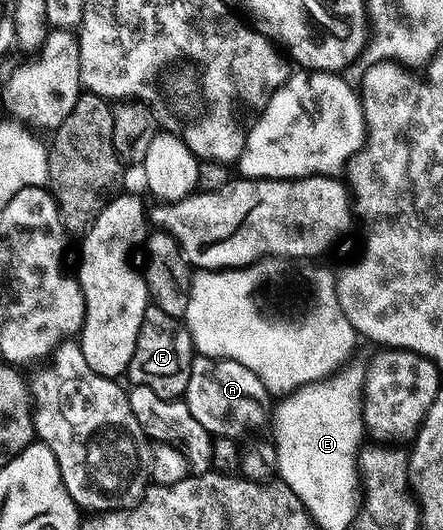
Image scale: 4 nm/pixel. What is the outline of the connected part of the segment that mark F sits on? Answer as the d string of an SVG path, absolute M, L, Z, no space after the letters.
M151 304L144 312L144 320L136 336L136 352L132 352L128 367L129 381L135 386L152 388L152 392L161 398L181 399L188 388L190 365L195 357L194 341L185 321L168 316L168 312Z

